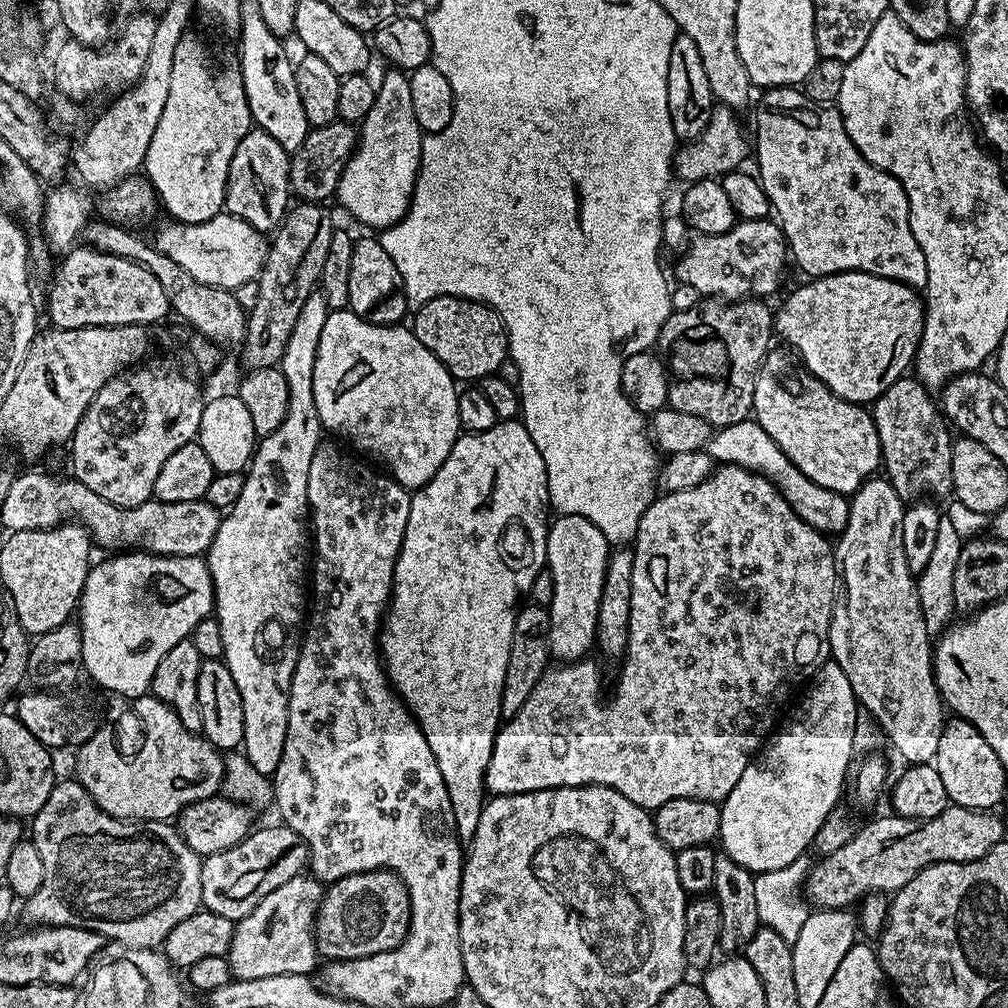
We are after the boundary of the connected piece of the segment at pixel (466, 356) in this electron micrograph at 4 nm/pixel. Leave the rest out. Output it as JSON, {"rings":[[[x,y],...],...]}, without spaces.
{"rings":[[[435,296],[415,309],[416,321],[410,324],[418,342],[446,366],[457,381],[479,382],[500,371],[500,363],[508,356],[508,333],[496,309],[479,300],[463,300],[460,296]]]}

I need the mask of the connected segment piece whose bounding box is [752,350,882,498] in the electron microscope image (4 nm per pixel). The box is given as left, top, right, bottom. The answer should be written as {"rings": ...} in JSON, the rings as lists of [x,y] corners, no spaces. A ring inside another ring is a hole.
{"rings":[[[769,351],[760,366],[752,403],[754,419],[810,482],[851,497],[882,468],[872,413],[835,396],[815,374],[784,352]]]}

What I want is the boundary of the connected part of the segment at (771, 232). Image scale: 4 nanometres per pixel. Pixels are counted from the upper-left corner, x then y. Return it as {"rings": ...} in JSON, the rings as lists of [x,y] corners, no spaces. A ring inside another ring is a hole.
{"rings":[[[741,220],[722,234],[697,235],[679,253],[676,280],[694,286],[704,298],[729,302],[748,297],[768,298],[784,276],[786,245],[779,223],[767,220]]]}

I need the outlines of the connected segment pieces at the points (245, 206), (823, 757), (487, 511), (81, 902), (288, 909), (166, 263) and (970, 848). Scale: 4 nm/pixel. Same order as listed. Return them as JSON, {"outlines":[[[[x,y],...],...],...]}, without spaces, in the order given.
{"outlines":[[[[253,127],[251,132],[238,142],[238,150],[234,150],[234,158],[230,158],[230,170],[226,182],[224,208],[231,214],[242,218],[242,222],[250,222],[262,233],[268,234],[279,228],[285,212],[290,207],[290,189],[288,186],[288,161],[290,153],[270,134],[260,128]]],[[[829,658],[816,671],[812,686],[805,694],[804,701],[793,710],[792,721],[785,726],[784,732],[777,731],[761,747],[746,770],[742,770],[738,786],[734,786],[734,790],[730,790],[730,794],[720,804],[719,847],[723,855],[738,862],[738,866],[746,866],[753,874],[790,866],[790,862],[805,855],[809,851],[807,848],[813,847],[818,830],[826,823],[828,815],[837,811],[839,804],[836,803],[844,792],[844,779],[847,776],[849,779],[850,769],[853,767],[852,747],[858,701],[850,686],[850,678],[846,678],[842,666]]],[[[519,419],[499,421],[493,428],[485,432],[469,432],[456,437],[454,446],[442,462],[438,474],[430,478],[423,488],[411,493],[410,518],[406,518],[406,534],[402,538],[400,552],[396,555],[394,578],[392,579],[392,598],[388,601],[386,615],[382,621],[378,637],[378,651],[382,657],[388,680],[396,693],[404,702],[404,707],[412,713],[418,722],[422,734],[426,734],[426,742],[430,742],[430,750],[434,750],[434,762],[438,762],[438,770],[442,770],[442,778],[448,787],[450,802],[454,810],[456,832],[461,841],[471,842],[479,826],[480,812],[486,803],[484,775],[490,762],[492,744],[502,724],[500,703],[502,690],[506,682],[506,666],[510,662],[512,639],[516,633],[516,614],[521,603],[520,595],[531,593],[534,578],[545,571],[548,555],[548,525],[550,523],[550,505],[548,503],[548,483],[546,482],[546,462],[542,462],[542,454],[538,454],[538,446],[534,446],[534,438],[526,430]]],[[[75,778],[57,779],[56,785],[50,790],[50,798],[46,798],[46,806],[38,810],[38,814],[31,817],[32,832],[30,828],[30,841],[37,847],[38,854],[41,855],[42,863],[45,867],[45,878],[34,895],[26,900],[28,906],[28,916],[31,923],[36,926],[47,926],[57,928],[58,926],[74,926],[75,928],[85,928],[94,930],[104,936],[105,941],[123,944],[126,948],[155,948],[159,949],[164,943],[166,934],[178,926],[178,922],[186,922],[194,913],[202,908],[202,866],[201,857],[186,846],[186,842],[180,837],[179,831],[169,821],[166,820],[119,820],[110,814],[106,814],[90,798],[90,794],[81,786],[79,780]]],[[[301,874],[290,878],[290,882],[282,882],[278,890],[270,890],[250,914],[246,914],[241,920],[235,921],[236,929],[230,942],[228,951],[228,965],[233,977],[237,980],[249,980],[250,978],[270,978],[270,974],[302,974],[309,975],[317,967],[318,953],[316,951],[316,909],[326,888],[321,881],[311,874]]],[[[89,222],[84,225],[82,240],[87,247],[97,248],[99,252],[109,252],[122,258],[130,258],[134,262],[146,266],[146,270],[150,270],[150,274],[154,274],[154,278],[158,278],[158,282],[162,282],[171,311],[175,315],[177,312],[192,327],[193,333],[206,337],[217,346],[225,346],[224,344],[243,345],[246,331],[246,311],[238,304],[232,290],[206,286],[195,278],[190,278],[190,274],[186,274],[186,270],[182,270],[182,266],[178,266],[178,262],[174,262],[174,258],[162,254],[145,237],[144,241],[142,237],[127,232],[124,229],[127,227],[117,226],[112,222],[99,223]]],[[[949,806],[929,820],[911,820],[895,814],[880,816],[857,827],[846,846],[838,846],[834,854],[811,865],[803,895],[817,909],[847,909],[869,894],[894,894],[931,864],[974,862],[1006,838],[1004,824],[996,814],[992,810]]]]}

